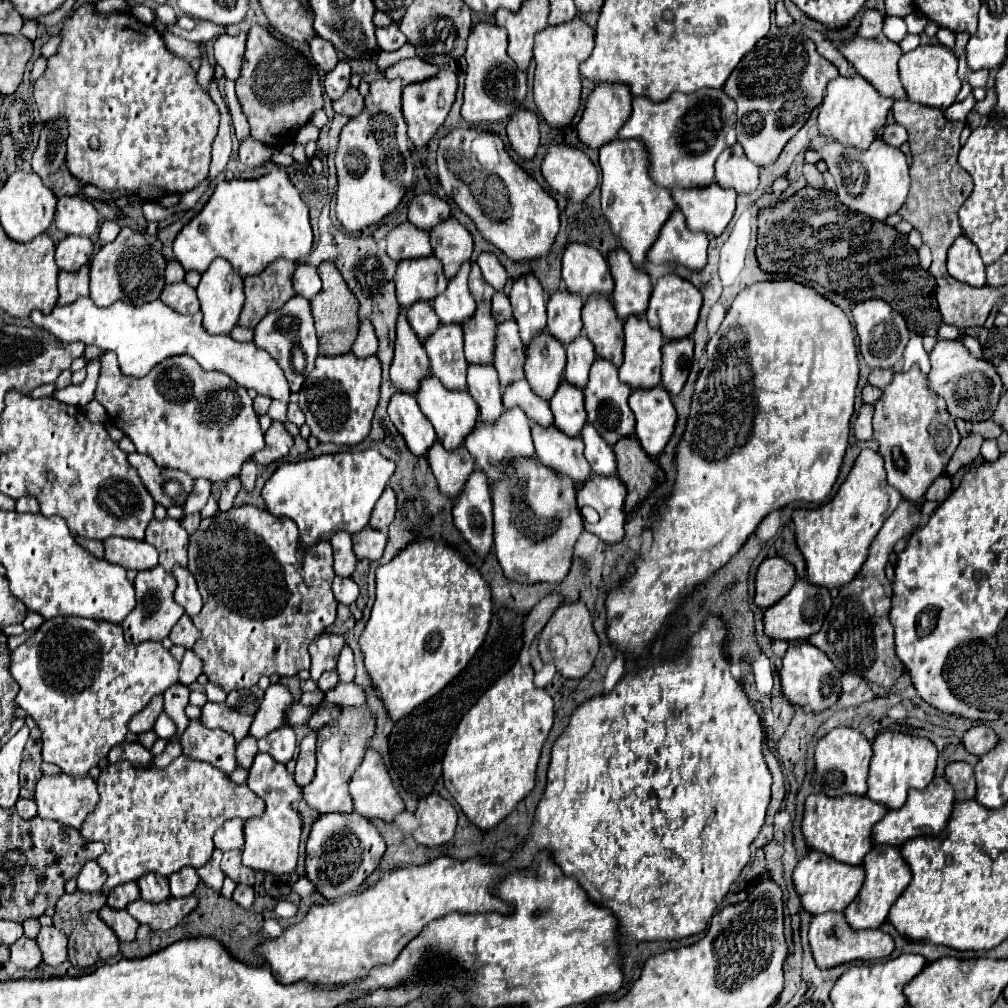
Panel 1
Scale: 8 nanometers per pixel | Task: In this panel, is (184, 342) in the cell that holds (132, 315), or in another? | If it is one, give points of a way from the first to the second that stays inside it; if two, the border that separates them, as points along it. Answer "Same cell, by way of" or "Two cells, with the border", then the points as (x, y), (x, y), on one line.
Same cell, by way of (159, 317)

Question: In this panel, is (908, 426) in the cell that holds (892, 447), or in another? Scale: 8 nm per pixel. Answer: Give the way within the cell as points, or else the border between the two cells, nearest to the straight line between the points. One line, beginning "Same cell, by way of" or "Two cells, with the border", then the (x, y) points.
Same cell, by way of (895, 434)

